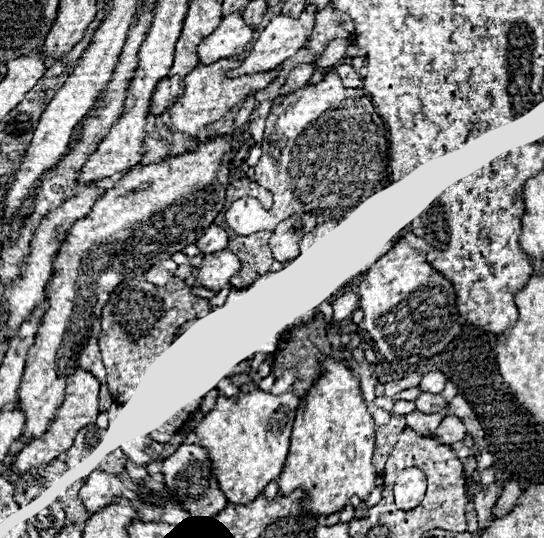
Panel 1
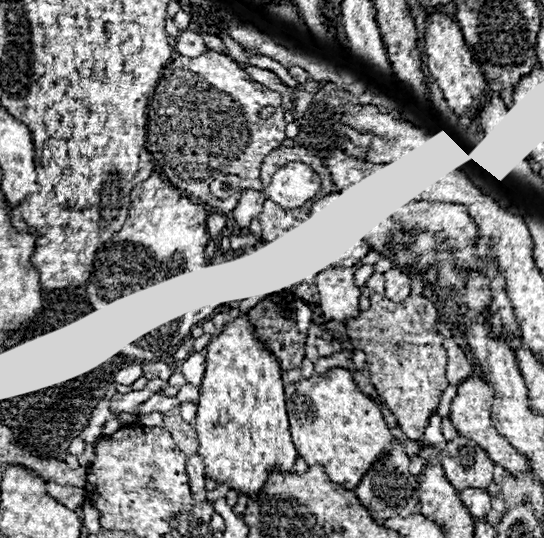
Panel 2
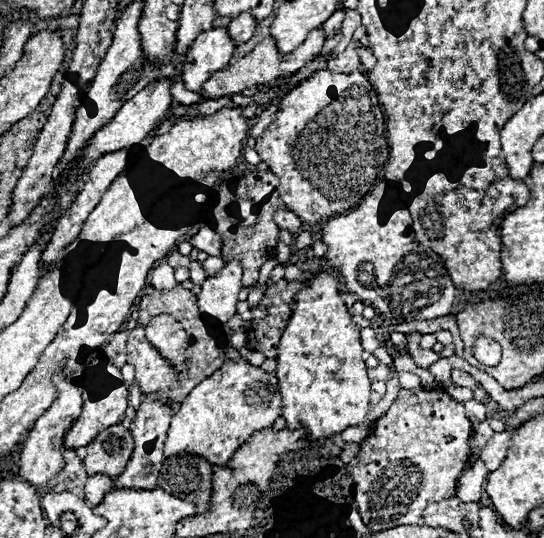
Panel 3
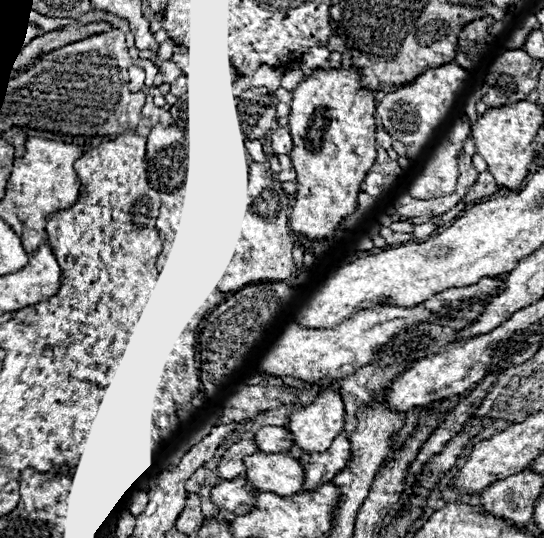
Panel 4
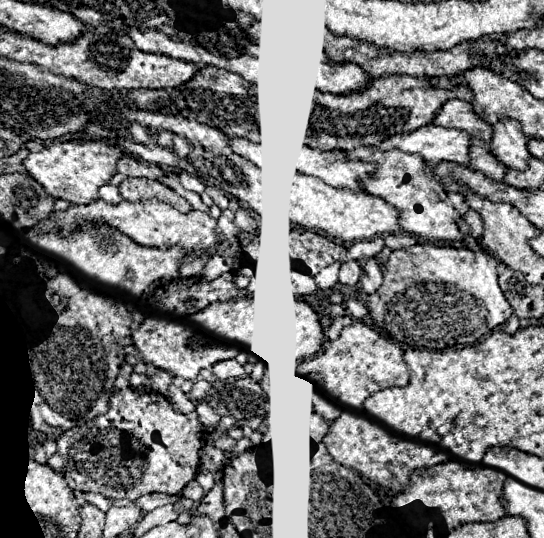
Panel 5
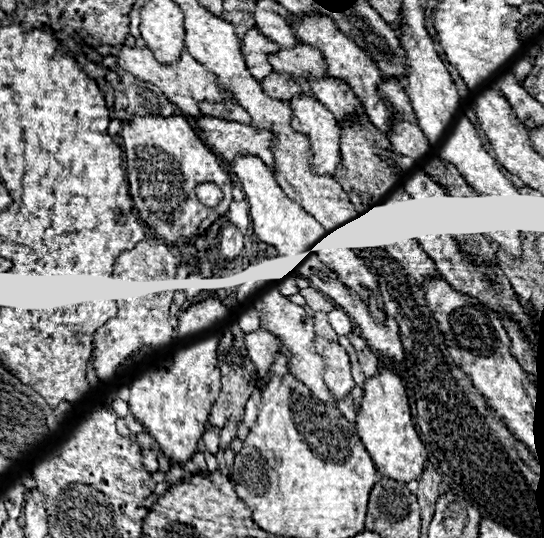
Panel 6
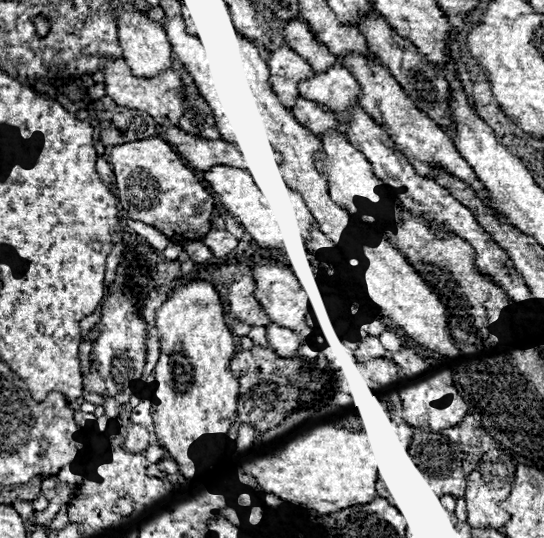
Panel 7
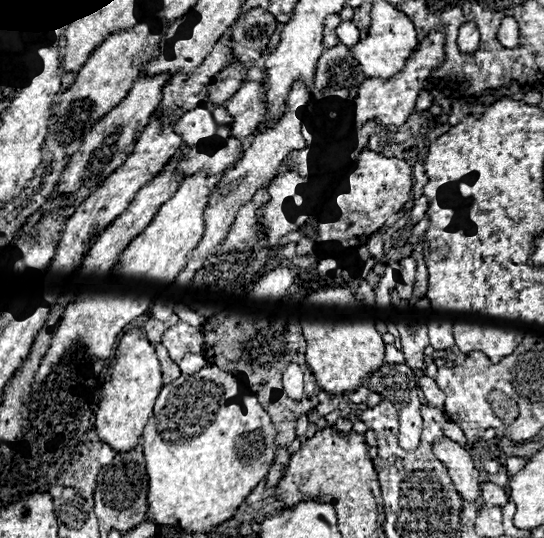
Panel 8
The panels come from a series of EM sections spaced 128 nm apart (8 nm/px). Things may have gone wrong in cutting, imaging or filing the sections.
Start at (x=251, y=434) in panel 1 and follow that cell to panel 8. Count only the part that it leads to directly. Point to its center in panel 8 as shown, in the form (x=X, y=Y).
(x=205, y=451)

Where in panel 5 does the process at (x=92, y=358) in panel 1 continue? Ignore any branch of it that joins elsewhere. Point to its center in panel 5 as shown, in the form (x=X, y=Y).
(x=127, y=166)

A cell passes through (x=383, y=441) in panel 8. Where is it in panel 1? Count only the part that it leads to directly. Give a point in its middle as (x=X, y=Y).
(x=385, y=535)

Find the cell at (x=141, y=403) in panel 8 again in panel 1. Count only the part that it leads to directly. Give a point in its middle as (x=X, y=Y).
(x=80, y=407)

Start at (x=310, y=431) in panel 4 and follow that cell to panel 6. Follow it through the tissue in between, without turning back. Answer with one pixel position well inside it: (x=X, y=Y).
(x=310, y=117)

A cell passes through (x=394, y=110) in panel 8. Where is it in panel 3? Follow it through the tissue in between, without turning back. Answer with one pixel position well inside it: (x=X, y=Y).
(x=264, y=66)

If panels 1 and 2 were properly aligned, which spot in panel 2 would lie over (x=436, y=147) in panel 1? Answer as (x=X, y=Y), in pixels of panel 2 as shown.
(x=99, y=114)

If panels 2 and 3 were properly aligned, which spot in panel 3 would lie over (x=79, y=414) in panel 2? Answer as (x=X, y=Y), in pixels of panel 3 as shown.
(x=485, y=372)

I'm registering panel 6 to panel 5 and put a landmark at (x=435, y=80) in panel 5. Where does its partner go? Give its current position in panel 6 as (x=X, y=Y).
(x=367, y=83)

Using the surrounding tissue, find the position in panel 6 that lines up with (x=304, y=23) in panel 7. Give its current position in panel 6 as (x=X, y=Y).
(x=285, y=12)

